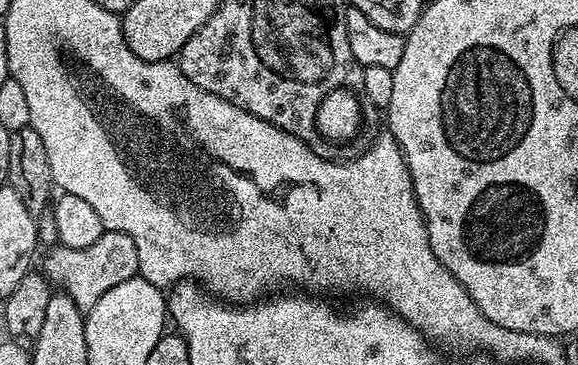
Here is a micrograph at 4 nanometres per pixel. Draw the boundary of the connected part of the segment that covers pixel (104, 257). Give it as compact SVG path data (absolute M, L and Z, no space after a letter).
M103 231L101 238L92 242L92 246L84 246L84 250L54 246L47 252L50 253L40 265L41 271L55 289L65 292L83 310L96 306L112 286L120 286L120 282L128 282L128 278L138 275L136 242L123 232Z

